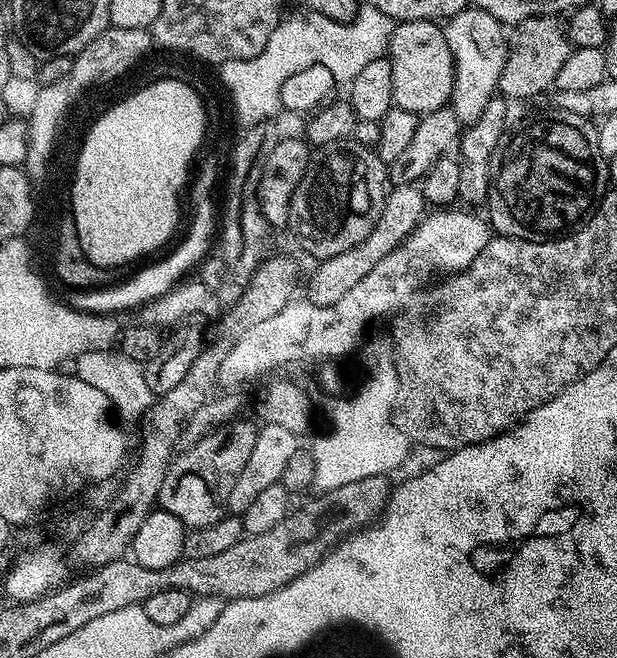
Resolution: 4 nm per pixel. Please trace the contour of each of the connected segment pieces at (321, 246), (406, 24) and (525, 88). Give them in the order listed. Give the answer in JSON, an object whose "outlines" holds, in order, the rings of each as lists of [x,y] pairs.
{"outlines":[[[[354,139],[340,140],[336,144],[325,144],[320,152],[311,157],[308,168],[302,174],[302,182],[294,190],[288,207],[287,231],[296,235],[296,240],[317,261],[329,260],[334,254],[342,254],[358,242],[365,240],[374,230],[378,218],[384,209],[384,203],[390,191],[388,168],[380,161],[373,149],[362,146]]],[[[405,20],[392,29],[386,53],[394,70],[393,105],[417,114],[445,107],[452,99],[455,60],[444,37],[444,29],[434,20]]],[[[555,15],[531,16],[511,29],[505,65],[497,82],[499,95],[505,101],[532,100],[555,85],[558,70],[562,70],[562,62],[570,58],[574,47],[568,40],[565,25],[556,20],[559,19]]]]}

